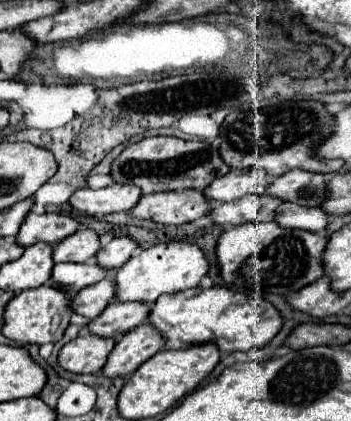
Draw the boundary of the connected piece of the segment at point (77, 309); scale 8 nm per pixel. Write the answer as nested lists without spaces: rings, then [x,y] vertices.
[[[99,281],[95,285],[89,285],[87,289],[81,289],[79,293],[73,293],[71,295],[71,309],[73,309],[73,313],[93,319],[109,305],[113,295],[115,295],[113,281]]]

